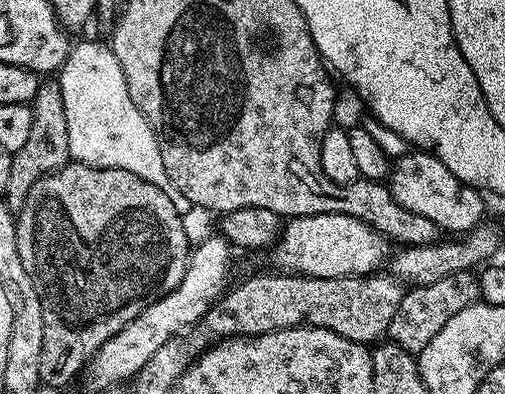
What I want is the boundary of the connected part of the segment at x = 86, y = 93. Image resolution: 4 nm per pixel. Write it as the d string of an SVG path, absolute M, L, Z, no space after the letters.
M81 41L72 46L69 57L59 70L59 80L63 91L63 112L67 115L67 143L69 156L78 165L90 165L100 169L122 169L155 183L167 199L182 215L194 212L194 205L167 175L163 167L161 142L157 132L149 126L149 121L135 107L131 91L127 89L127 79L119 59L108 44L99 41Z

